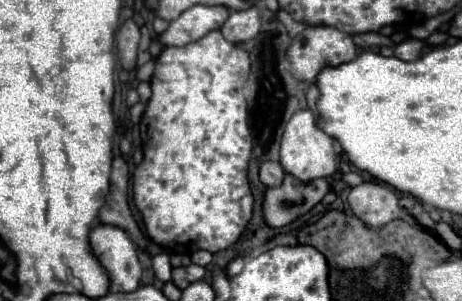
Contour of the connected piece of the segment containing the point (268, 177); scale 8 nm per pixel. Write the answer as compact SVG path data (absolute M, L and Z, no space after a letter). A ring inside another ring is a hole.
M272 161L262 163L262 167L260 167L260 181L264 185L268 185L268 187L280 187L282 181L284 181L282 165L280 163L272 163Z

